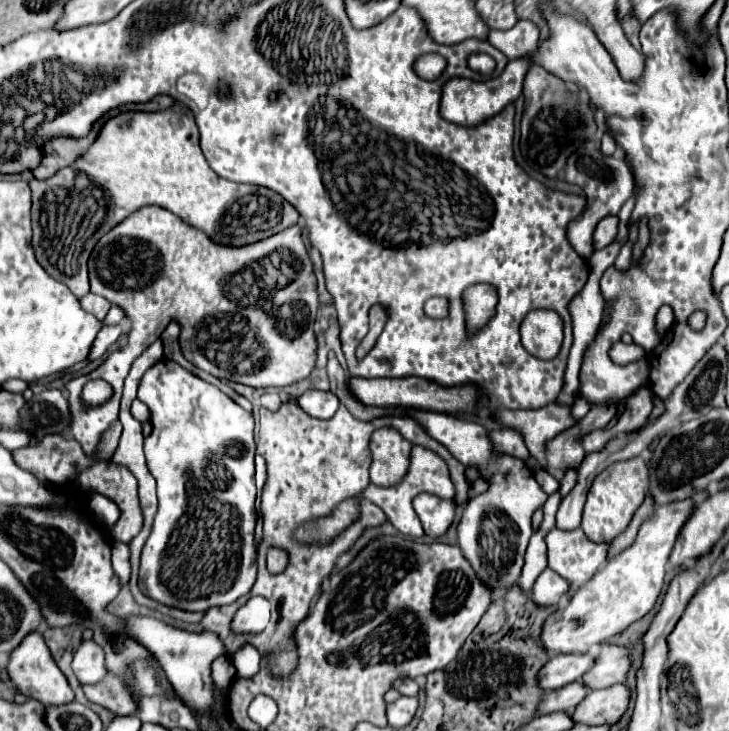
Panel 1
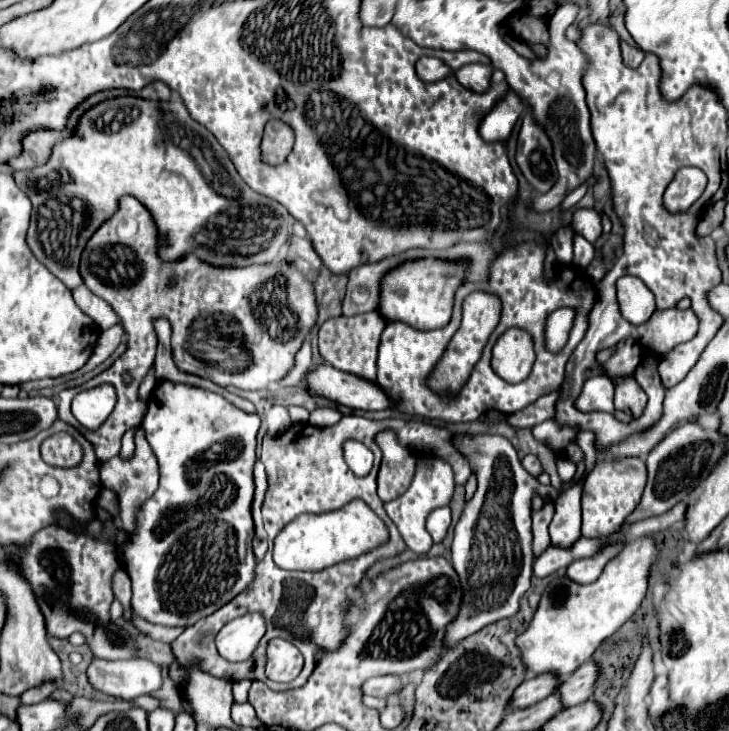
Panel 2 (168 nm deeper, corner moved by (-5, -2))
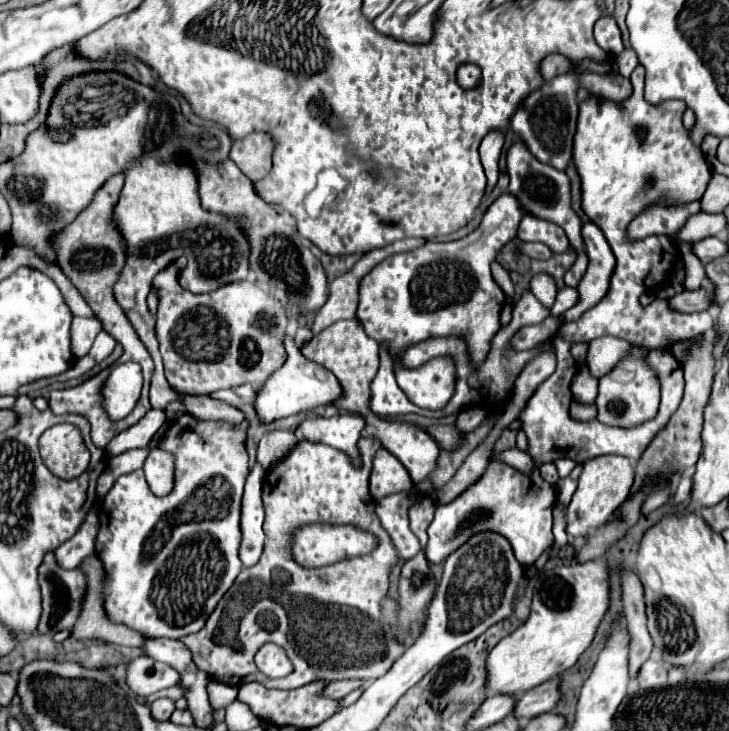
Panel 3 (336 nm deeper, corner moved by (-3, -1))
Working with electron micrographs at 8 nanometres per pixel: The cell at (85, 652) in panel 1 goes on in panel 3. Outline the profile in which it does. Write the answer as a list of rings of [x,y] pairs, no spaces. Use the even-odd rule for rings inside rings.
[[[149,656],[131,658],[127,664],[125,682],[127,682],[129,690],[135,692],[137,696],[149,696],[163,688],[175,686],[177,680],[179,680],[179,674],[173,668],[153,660]]]

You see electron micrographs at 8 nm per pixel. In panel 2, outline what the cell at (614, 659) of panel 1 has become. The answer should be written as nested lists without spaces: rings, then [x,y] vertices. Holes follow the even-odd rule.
[[[587,661],[579,667],[579,671],[573,671],[569,677],[565,677],[555,693],[561,699],[563,709],[567,709],[591,699],[593,689],[595,689],[595,663]]]

